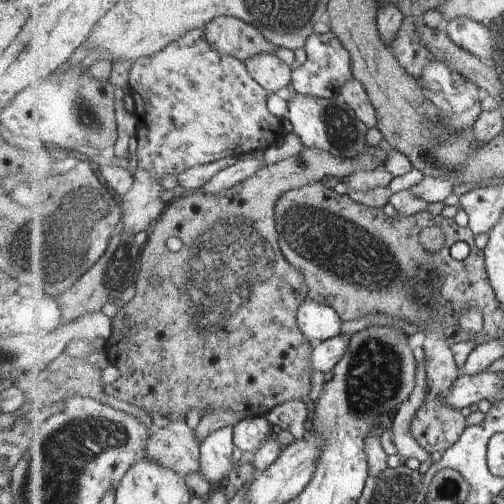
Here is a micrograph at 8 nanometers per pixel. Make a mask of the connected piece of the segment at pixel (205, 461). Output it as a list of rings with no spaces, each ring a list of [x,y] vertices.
[[[221,427],[202,439],[200,446],[200,474],[211,488],[226,482],[233,470],[234,427]]]

